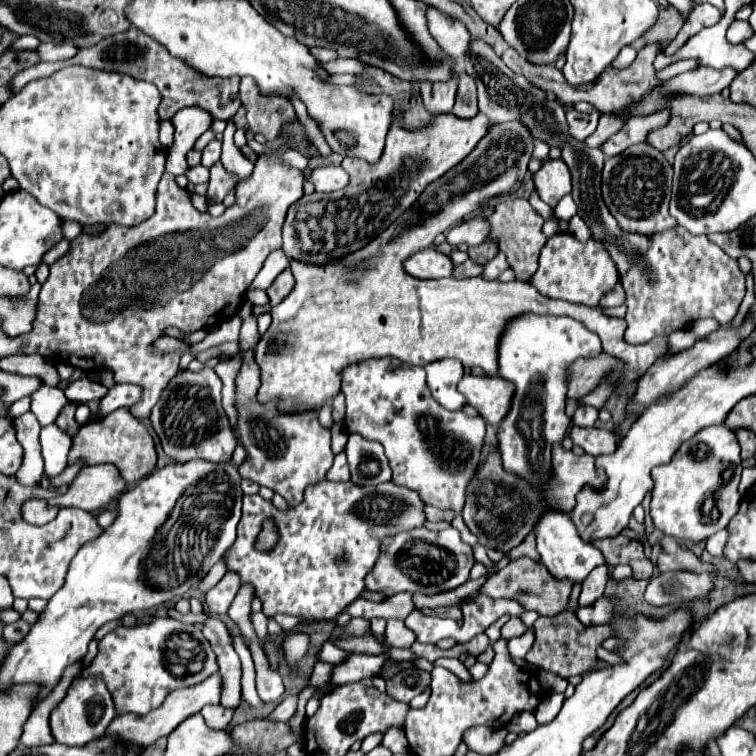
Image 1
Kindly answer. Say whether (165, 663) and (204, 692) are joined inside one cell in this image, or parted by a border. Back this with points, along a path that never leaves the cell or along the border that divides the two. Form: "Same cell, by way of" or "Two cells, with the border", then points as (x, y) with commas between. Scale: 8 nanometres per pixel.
Two cells, with the border (143, 715), (161, 706), (168, 697), (168, 694), (172, 693), (172, 690), (195, 686), (200, 684), (200, 682), (205, 682), (218, 672)

